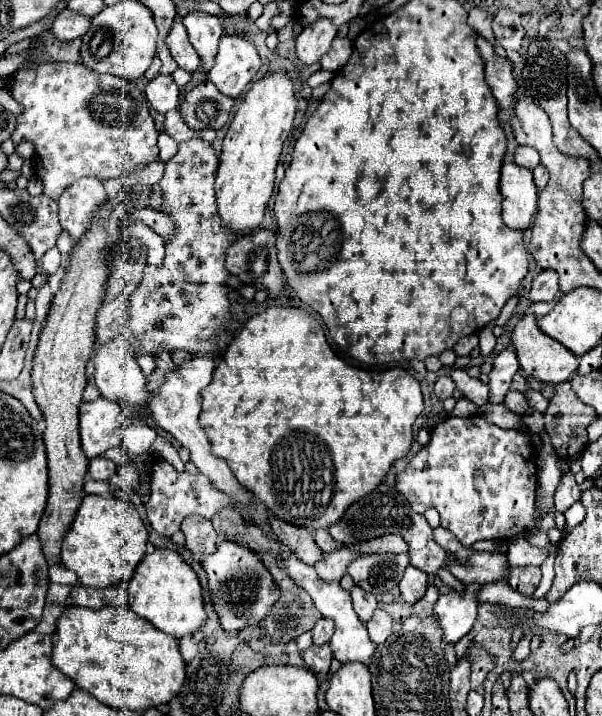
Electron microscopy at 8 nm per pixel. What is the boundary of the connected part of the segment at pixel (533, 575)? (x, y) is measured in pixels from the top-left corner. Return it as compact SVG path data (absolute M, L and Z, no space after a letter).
M512 567L508 583L514 591L530 597L540 585L540 579L542 579L540 567Z

